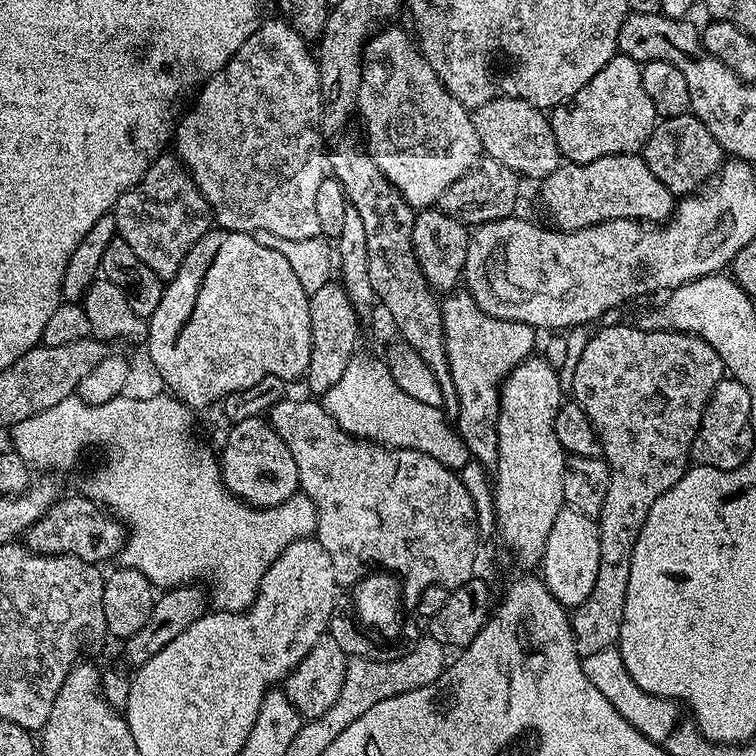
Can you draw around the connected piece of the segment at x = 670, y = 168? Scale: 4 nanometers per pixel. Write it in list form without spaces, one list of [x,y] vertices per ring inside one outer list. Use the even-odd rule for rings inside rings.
[[[691,114],[661,119],[644,144],[642,155],[654,178],[680,198],[700,191],[722,167],[722,153],[718,142],[714,142],[714,134]]]

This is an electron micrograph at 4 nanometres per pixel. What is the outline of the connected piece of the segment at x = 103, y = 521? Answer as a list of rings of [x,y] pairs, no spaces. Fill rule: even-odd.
[[[87,495],[66,496],[57,499],[50,510],[46,510],[46,514],[24,533],[22,540],[26,547],[39,556],[77,556],[82,562],[97,566],[103,565],[103,560],[111,556],[112,559],[119,557],[126,539],[124,525]]]

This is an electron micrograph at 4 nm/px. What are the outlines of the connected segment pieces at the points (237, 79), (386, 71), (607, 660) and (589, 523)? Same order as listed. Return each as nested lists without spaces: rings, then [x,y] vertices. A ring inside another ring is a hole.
[[[265,19],[264,24],[258,26],[258,30],[254,30],[254,34],[246,38],[246,42],[242,42],[238,54],[234,54],[234,58],[230,58],[230,62],[226,62],[226,66],[218,70],[218,74],[211,76],[199,89],[192,112],[185,111],[174,129],[174,152],[184,164],[185,170],[195,180],[198,190],[204,195],[208,205],[212,207],[213,221],[223,231],[249,234],[265,232],[266,234],[278,234],[278,238],[290,238],[291,240],[317,238],[321,235],[318,226],[318,186],[322,186],[326,178],[326,147],[324,148],[326,140],[320,135],[320,65],[313,49],[312,52],[308,49],[309,41],[305,37],[299,36],[288,25],[287,20],[272,19]]]
[[[384,26],[364,47],[362,86],[358,90],[356,106],[358,116],[364,119],[364,136],[368,139],[366,151],[378,170],[400,192],[413,210],[431,208],[443,196],[445,190],[458,178],[475,168],[482,156],[480,139],[472,125],[469,109],[463,108],[444,89],[438,74],[426,62],[414,43],[400,28]]]
[[[613,646],[606,650],[598,650],[594,654],[583,657],[582,663],[586,678],[590,678],[590,683],[598,690],[602,690],[606,702],[610,702],[610,706],[614,706],[614,710],[618,710],[618,714],[622,714],[622,718],[626,718],[626,722],[634,726],[634,730],[650,738],[650,742],[663,745],[664,740],[668,739],[671,732],[681,723],[681,705],[674,700],[646,694],[646,690],[642,690],[630,678],[630,672],[626,670],[626,664],[622,662],[619,647]]]
[[[570,507],[560,509],[558,518],[554,518],[554,527],[550,529],[550,538],[546,538],[542,561],[542,579],[554,594],[554,598],[563,608],[575,610],[594,590],[594,581],[598,578],[600,561],[600,526],[593,517],[582,514]]]

